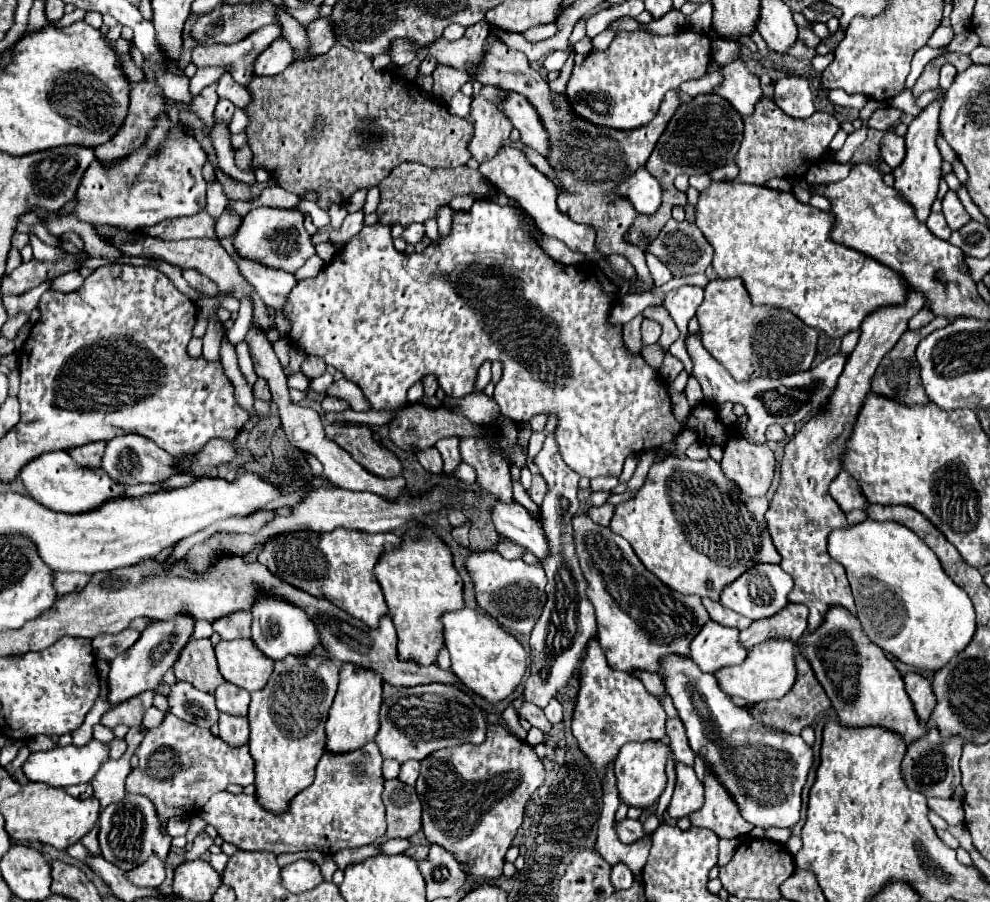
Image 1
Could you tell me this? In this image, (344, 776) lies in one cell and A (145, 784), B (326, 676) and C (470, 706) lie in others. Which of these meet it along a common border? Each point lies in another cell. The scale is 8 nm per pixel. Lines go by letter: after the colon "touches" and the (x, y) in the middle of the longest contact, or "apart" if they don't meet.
A: touches (209, 798)
B: touches (293, 797)
C: touches (378, 749)

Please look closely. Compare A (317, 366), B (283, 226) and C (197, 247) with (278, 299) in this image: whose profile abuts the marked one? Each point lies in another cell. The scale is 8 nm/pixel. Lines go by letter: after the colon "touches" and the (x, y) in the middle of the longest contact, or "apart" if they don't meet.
A: apart
B: touches (257, 261)
C: touches (242, 274)

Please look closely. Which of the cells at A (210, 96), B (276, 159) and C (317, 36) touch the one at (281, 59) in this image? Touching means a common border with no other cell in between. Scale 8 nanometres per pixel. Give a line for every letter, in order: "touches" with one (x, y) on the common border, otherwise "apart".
A: apart
B: touches (278, 72)
C: apart

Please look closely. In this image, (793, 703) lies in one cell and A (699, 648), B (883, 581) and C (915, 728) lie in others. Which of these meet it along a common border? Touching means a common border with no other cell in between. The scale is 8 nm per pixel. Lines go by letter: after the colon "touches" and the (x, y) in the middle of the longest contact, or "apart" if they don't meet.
A: apart
B: apart
C: touches (814, 675)

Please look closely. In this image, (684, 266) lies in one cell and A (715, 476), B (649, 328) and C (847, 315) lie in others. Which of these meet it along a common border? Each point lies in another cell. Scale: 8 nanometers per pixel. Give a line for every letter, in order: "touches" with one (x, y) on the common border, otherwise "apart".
A: apart
B: apart
C: touches (707, 241)

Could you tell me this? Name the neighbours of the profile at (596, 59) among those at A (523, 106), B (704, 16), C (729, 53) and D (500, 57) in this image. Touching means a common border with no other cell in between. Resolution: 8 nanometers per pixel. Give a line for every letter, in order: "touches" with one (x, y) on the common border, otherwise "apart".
A: apart
B: touches (695, 31)
C: touches (710, 50)
D: touches (615, 128)

